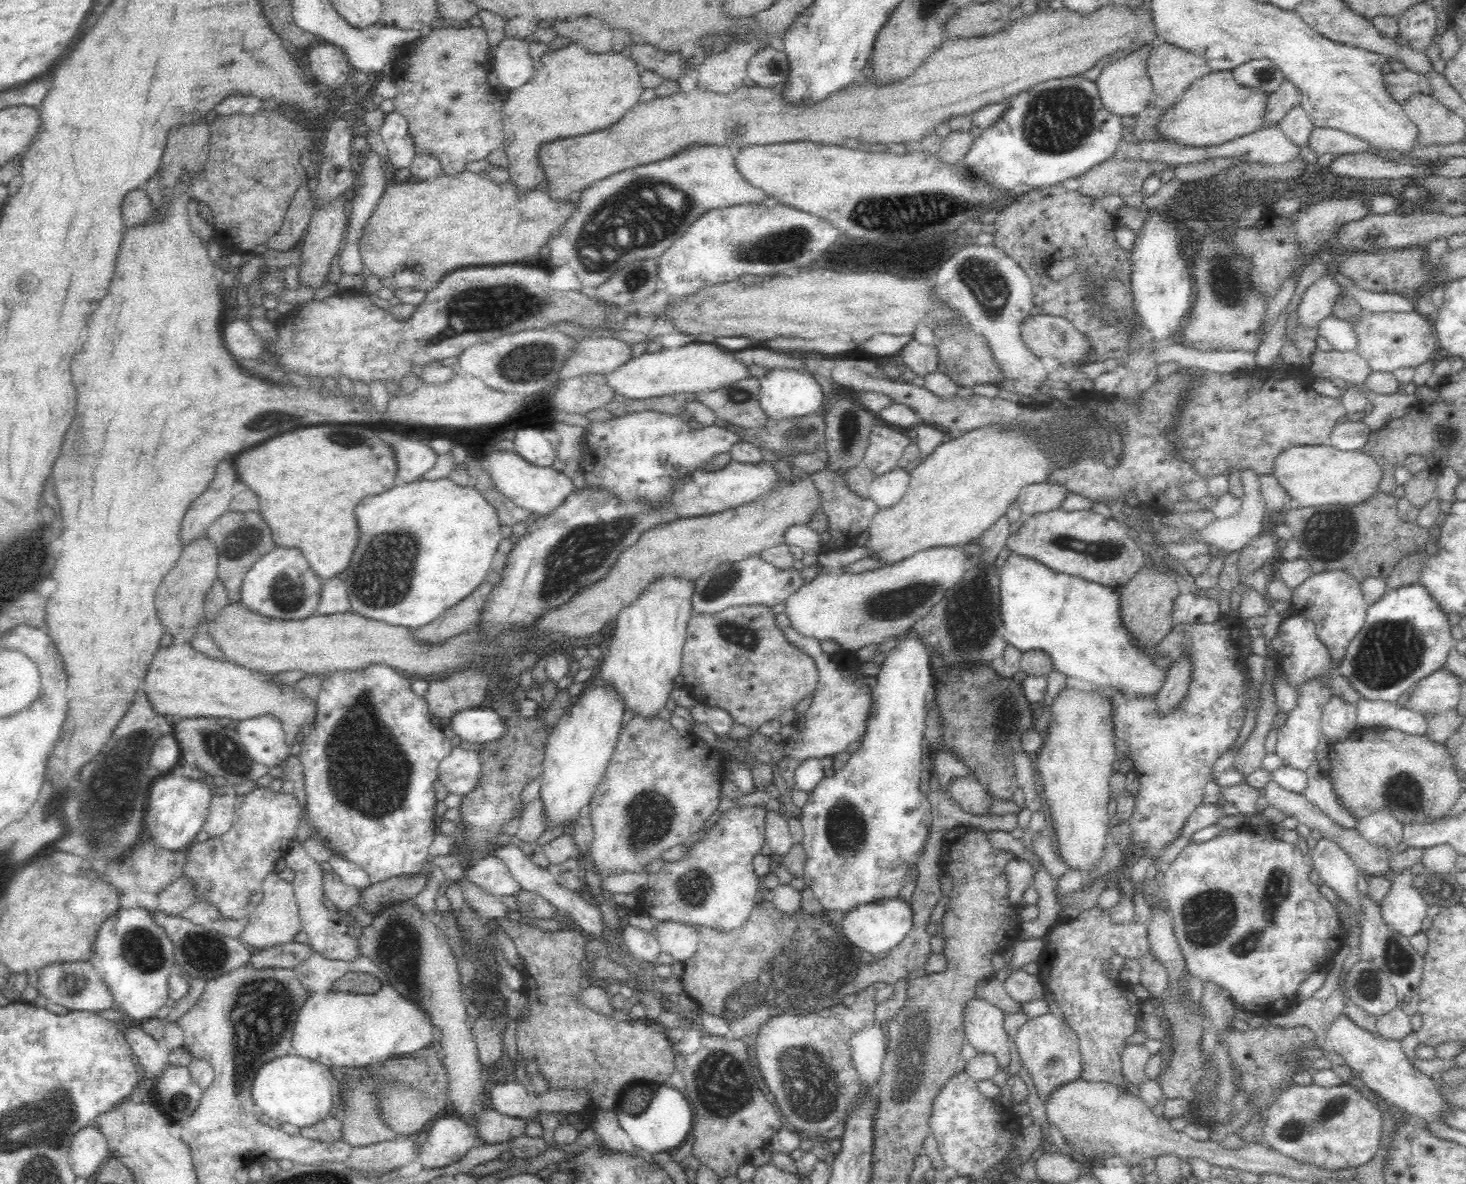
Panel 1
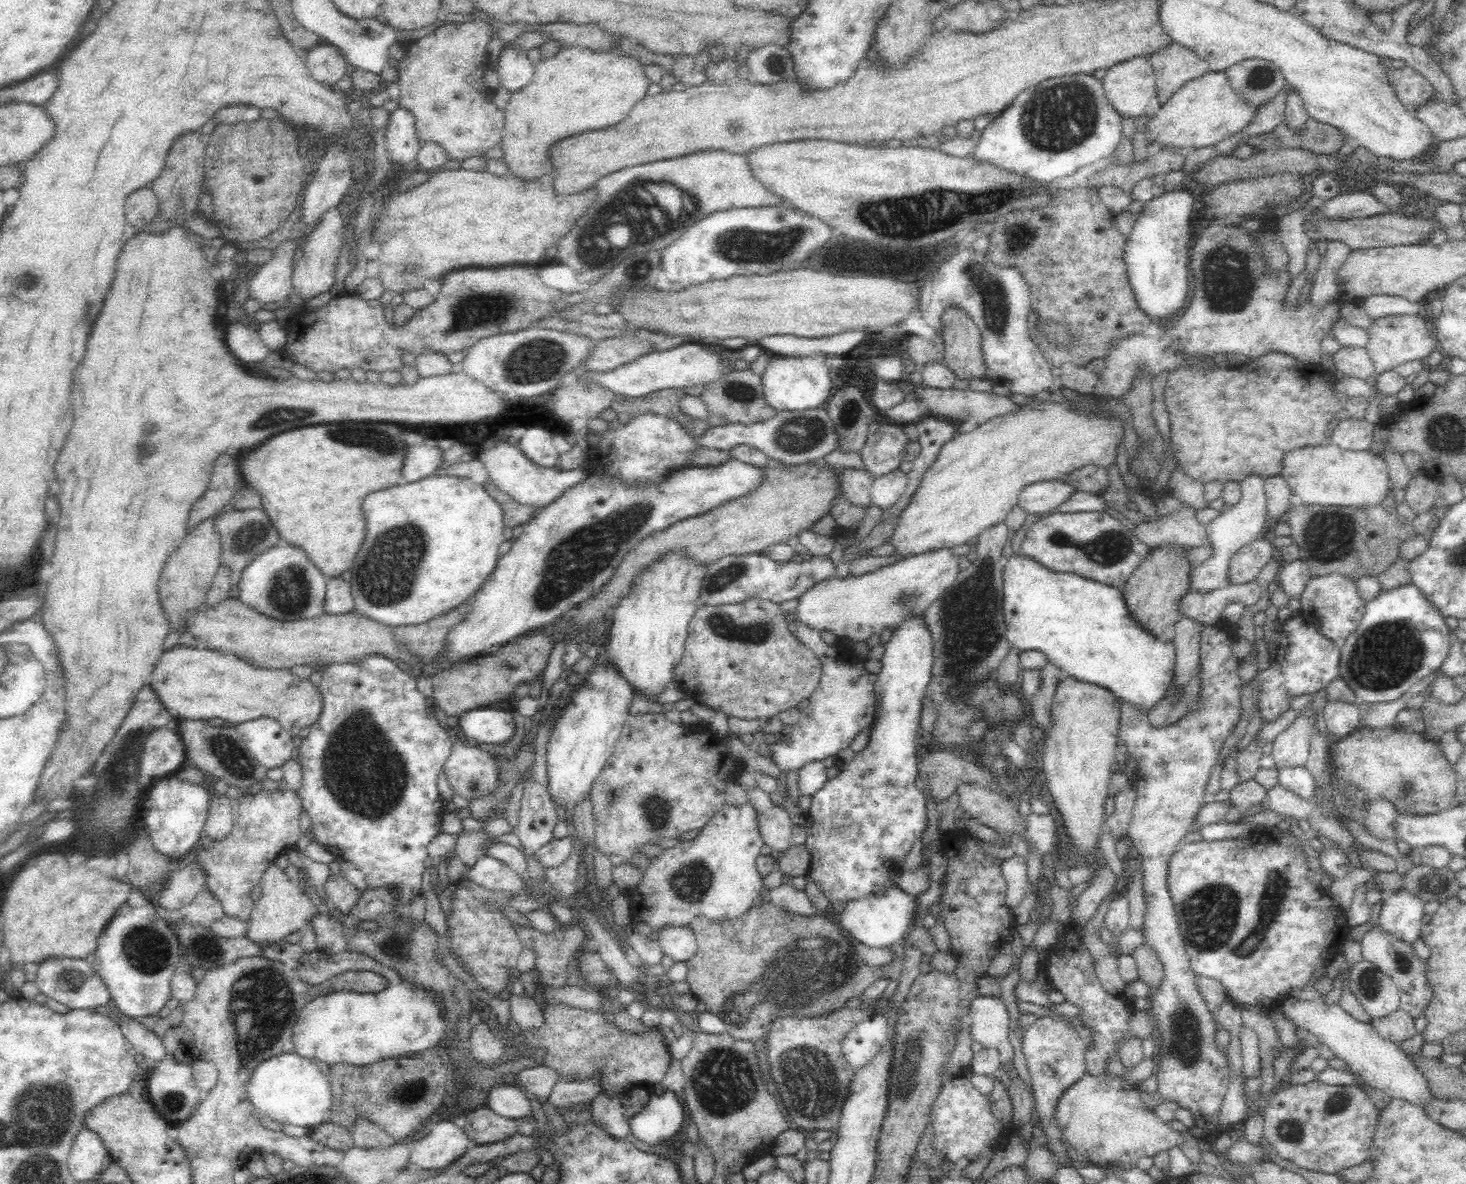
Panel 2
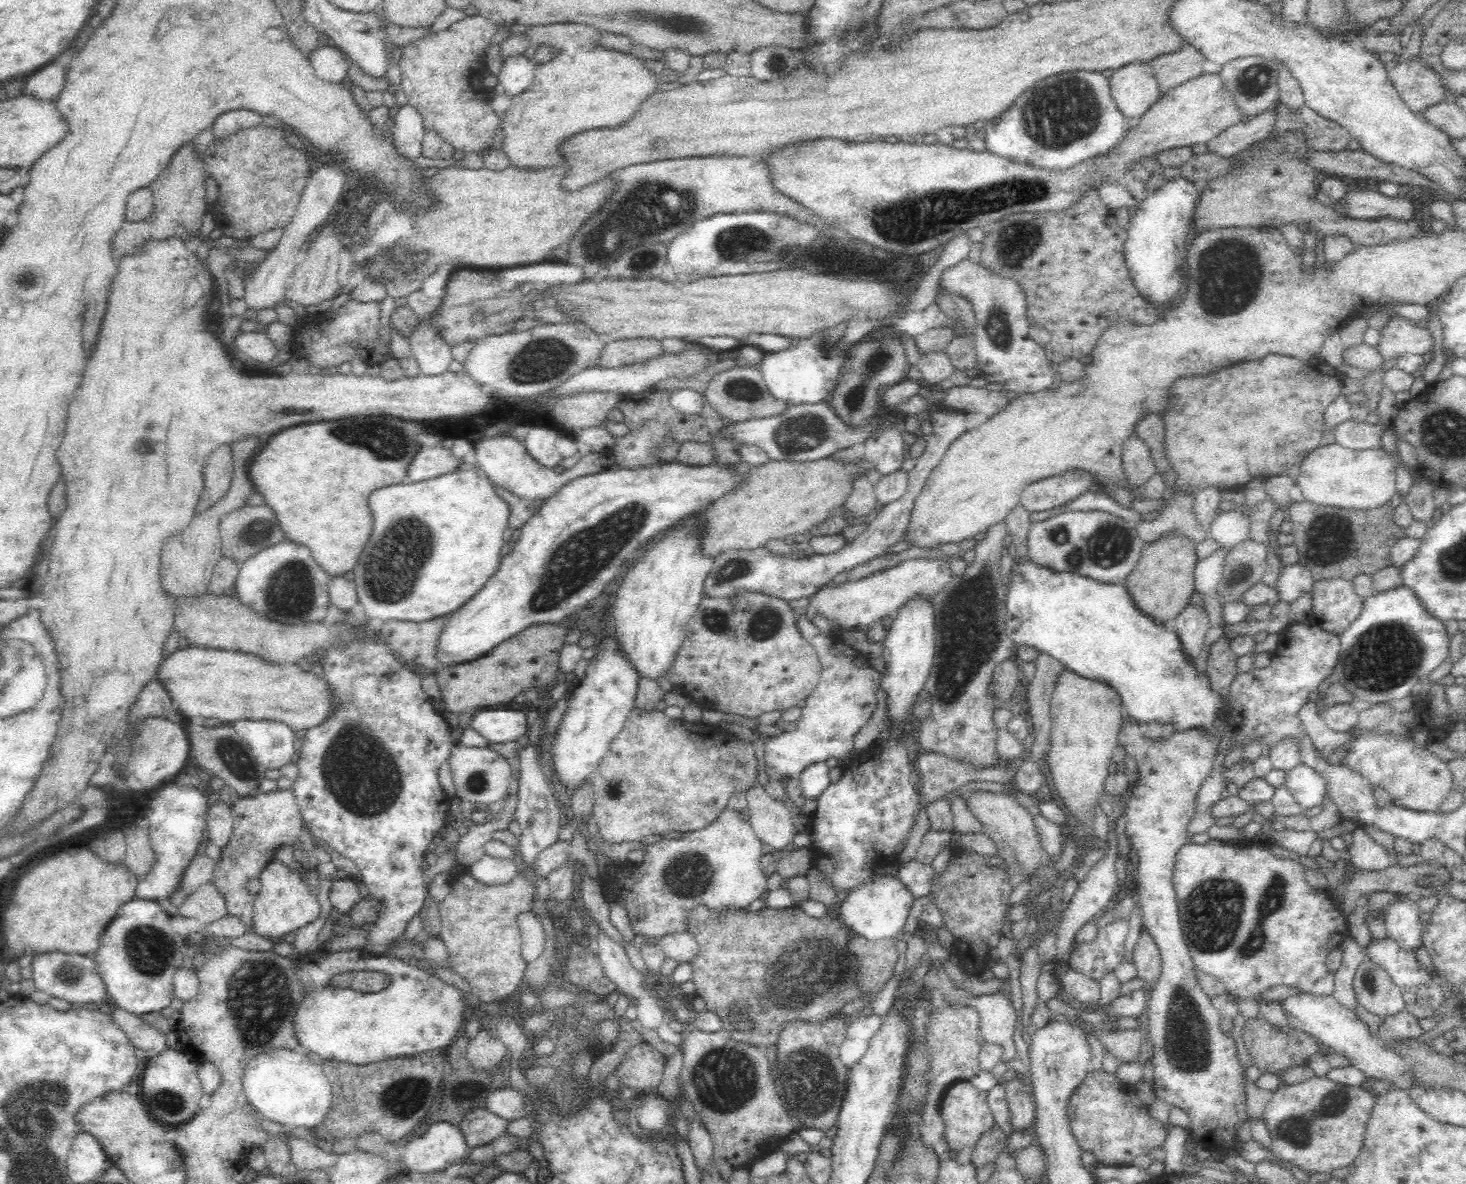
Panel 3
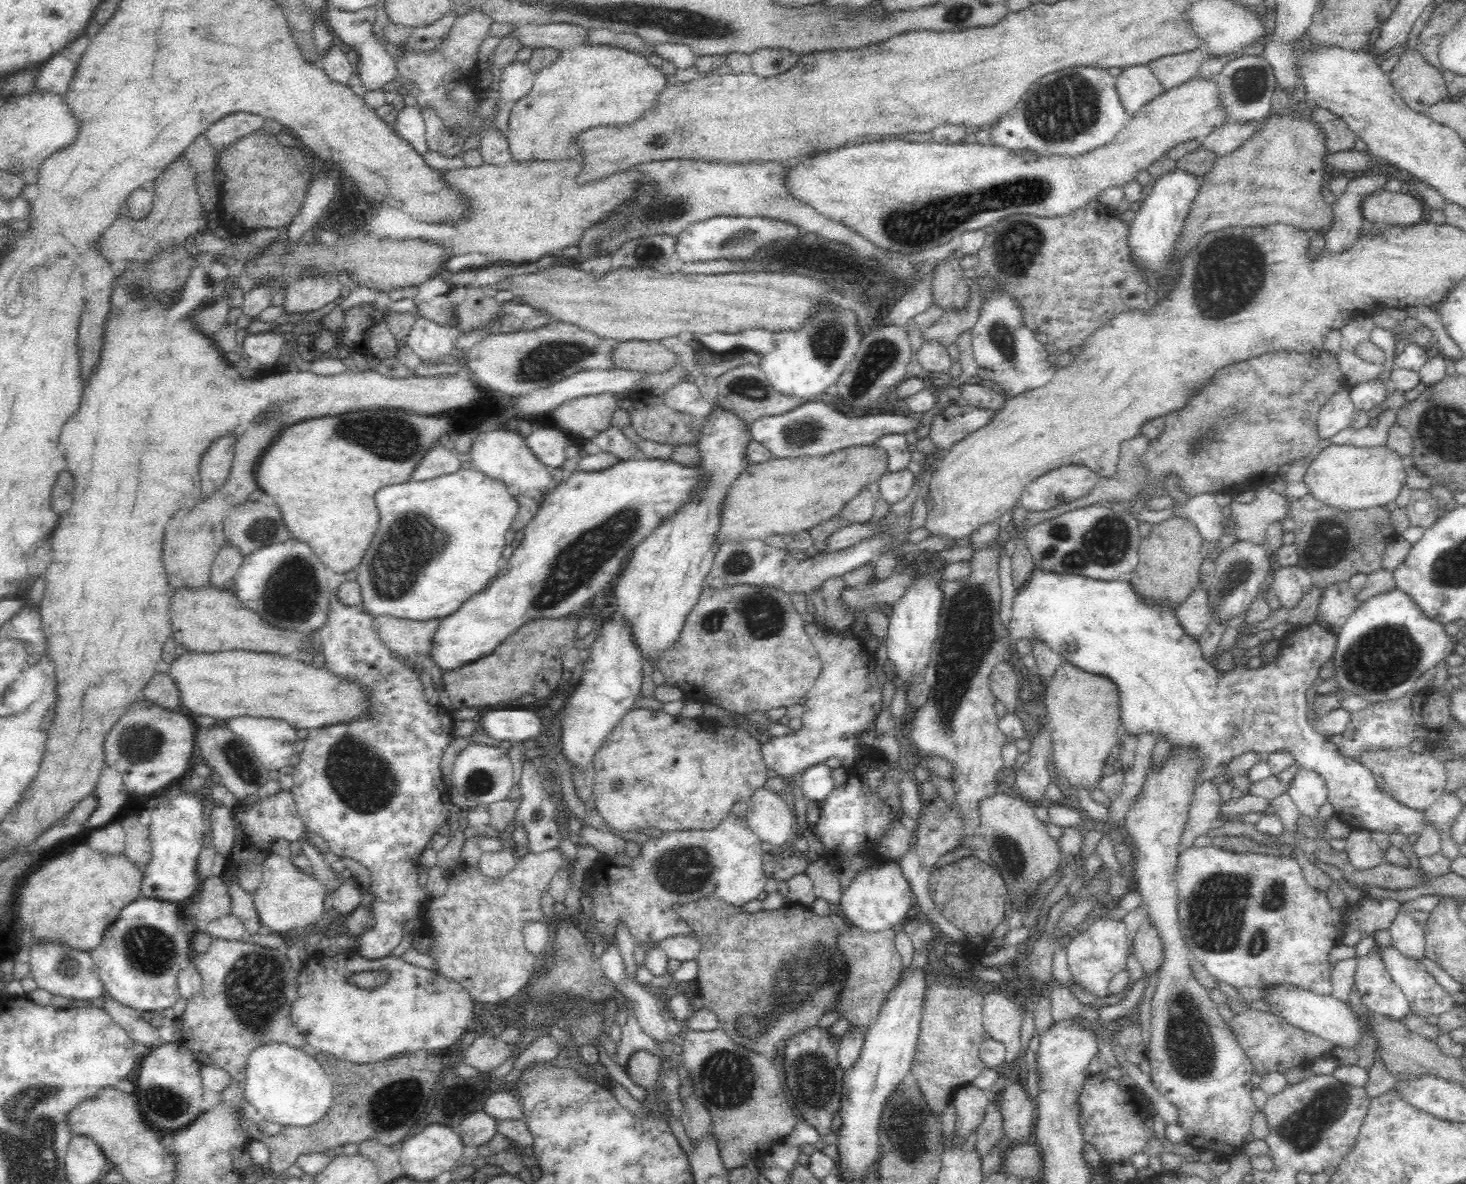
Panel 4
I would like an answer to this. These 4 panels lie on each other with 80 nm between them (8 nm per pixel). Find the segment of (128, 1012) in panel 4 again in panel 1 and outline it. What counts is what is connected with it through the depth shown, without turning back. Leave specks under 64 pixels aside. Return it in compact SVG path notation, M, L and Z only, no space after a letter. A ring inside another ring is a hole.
M128 1024L121 1029L132 1053L139 1059L141 1075L154 1080L169 1060L169 1051L163 1047L162 1040L148 1034L140 1024Z

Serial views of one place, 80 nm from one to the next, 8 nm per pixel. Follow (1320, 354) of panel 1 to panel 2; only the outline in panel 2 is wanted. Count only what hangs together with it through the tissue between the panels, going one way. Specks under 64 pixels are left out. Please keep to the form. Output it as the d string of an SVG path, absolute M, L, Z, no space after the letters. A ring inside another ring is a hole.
M1366 346L1342 347L1331 355L1331 359L1334 370L1342 372L1343 375L1366 380L1375 372L1374 359Z

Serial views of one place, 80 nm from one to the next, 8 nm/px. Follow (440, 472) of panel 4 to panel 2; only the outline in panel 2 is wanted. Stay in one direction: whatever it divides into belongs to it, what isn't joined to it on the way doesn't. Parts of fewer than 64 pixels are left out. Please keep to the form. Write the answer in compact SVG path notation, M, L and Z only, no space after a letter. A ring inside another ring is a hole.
M412 446L404 462L402 482L412 483L433 476L444 468L444 450Z

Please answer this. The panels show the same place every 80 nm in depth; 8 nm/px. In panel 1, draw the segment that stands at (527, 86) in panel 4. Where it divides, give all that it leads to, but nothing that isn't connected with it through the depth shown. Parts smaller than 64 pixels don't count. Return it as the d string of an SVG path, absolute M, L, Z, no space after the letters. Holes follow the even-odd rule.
M504 39L491 51L490 67L496 71L502 87L510 89L510 92L527 84L532 76L534 59L529 55L528 45L524 39Z

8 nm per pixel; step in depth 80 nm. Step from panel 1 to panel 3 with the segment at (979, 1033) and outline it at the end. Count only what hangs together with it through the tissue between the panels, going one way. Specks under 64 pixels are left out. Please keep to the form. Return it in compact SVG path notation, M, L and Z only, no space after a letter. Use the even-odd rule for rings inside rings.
M1001 991L996 994L978 995L974 1007L980 1013L980 1036L984 1042L1000 1044L1003 1047L1003 1062L1016 1059L1014 1030L1018 1024L1018 1014L1012 1001Z

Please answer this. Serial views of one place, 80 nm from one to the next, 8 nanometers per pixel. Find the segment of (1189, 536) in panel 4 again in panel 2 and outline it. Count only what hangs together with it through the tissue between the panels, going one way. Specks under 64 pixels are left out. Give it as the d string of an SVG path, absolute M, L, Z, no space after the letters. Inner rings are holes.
M1169 542L1154 547L1148 551L1140 566L1128 578L1128 581L1121 587L1126 599L1130 613L1146 625L1152 633L1158 636L1165 636L1172 625L1181 617L1180 602L1184 596L1192 591L1191 576L1193 573L1188 547L1179 543Z

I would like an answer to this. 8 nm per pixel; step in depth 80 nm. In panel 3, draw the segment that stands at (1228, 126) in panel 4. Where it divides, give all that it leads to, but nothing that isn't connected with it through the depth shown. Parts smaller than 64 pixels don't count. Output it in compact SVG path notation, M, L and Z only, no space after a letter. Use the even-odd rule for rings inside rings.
M1273 109L1266 110L1254 118L1245 118L1226 128L1218 136L1208 140L1208 150L1223 157L1231 157L1244 147L1266 136L1275 125Z

